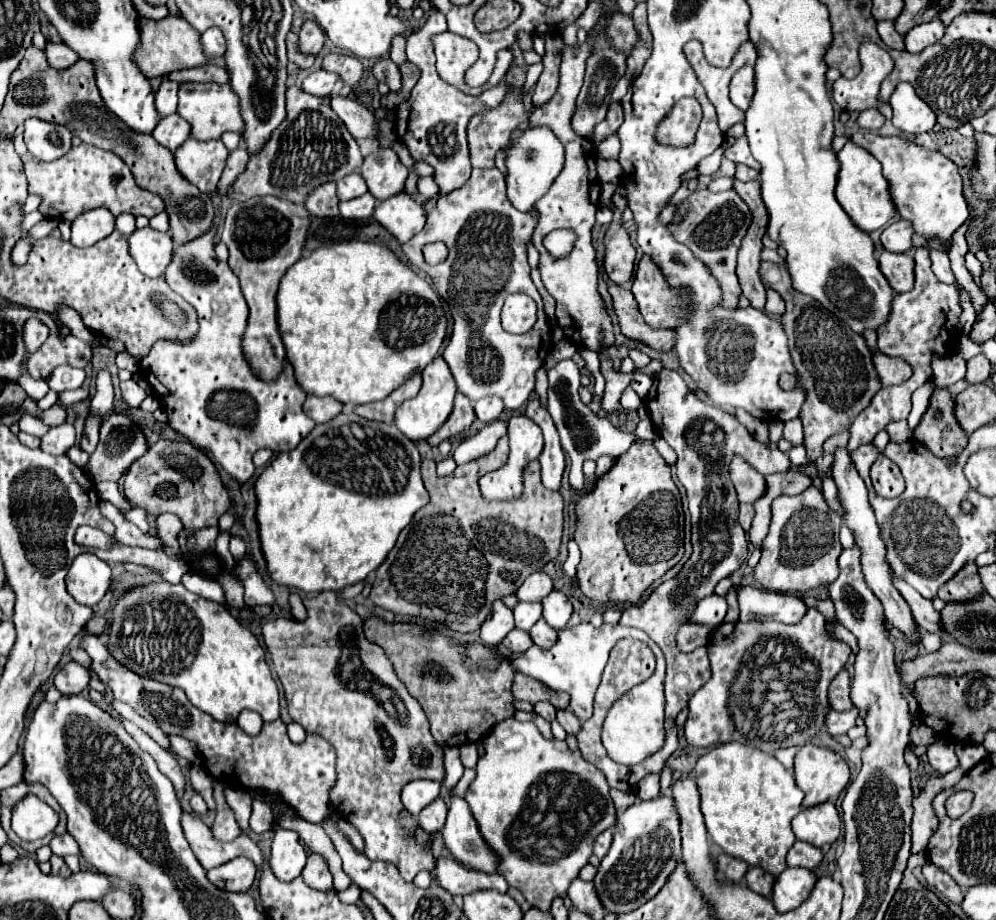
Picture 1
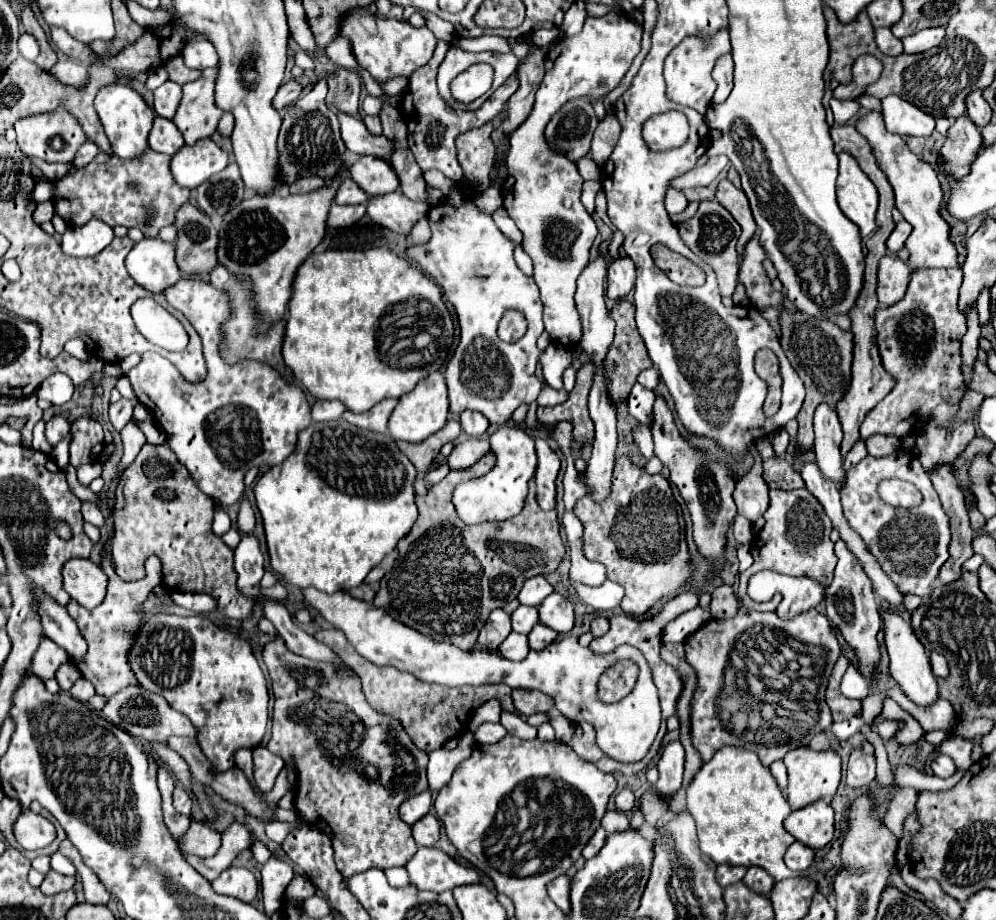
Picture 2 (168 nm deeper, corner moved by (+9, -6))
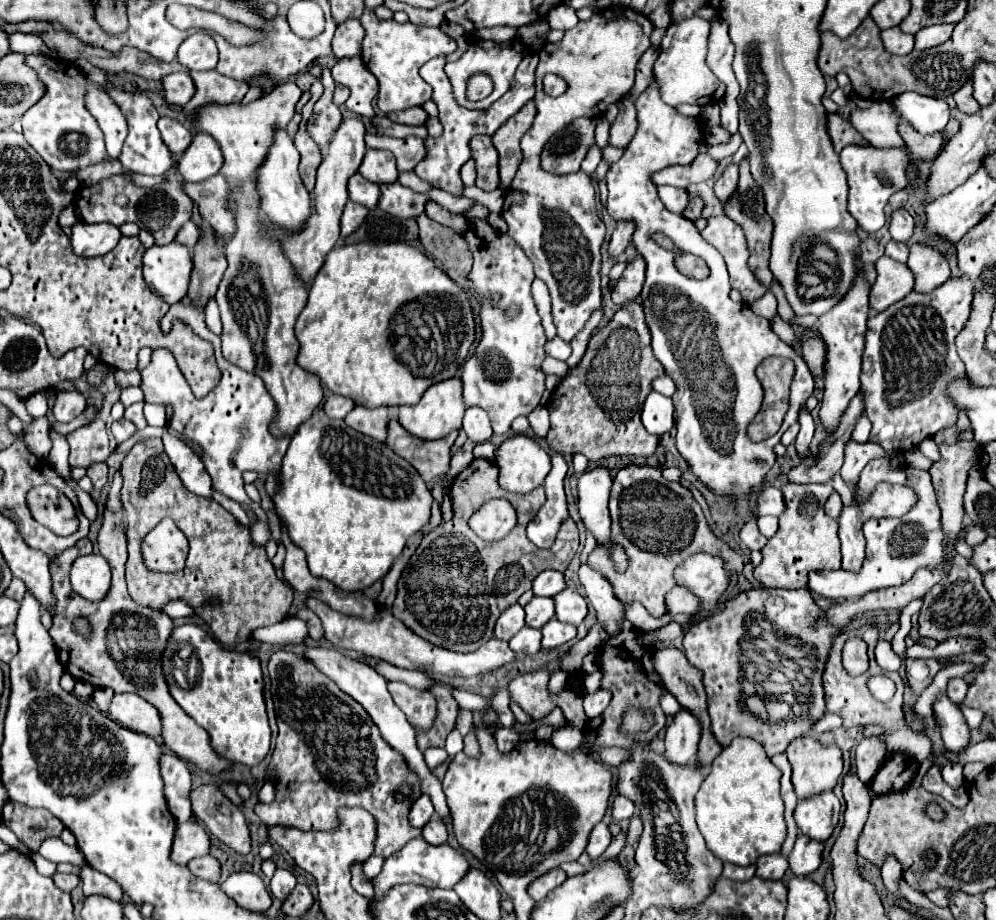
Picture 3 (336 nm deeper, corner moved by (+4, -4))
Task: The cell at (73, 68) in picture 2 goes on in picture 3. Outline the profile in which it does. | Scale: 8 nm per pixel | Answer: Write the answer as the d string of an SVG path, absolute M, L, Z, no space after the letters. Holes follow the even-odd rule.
M94 84L86 88L84 100L86 100L86 108L96 118L100 130L104 132L106 150L110 158L118 158L118 152L122 150L126 138L126 120L122 112L118 112L118 106L106 96L102 88L96 88Z

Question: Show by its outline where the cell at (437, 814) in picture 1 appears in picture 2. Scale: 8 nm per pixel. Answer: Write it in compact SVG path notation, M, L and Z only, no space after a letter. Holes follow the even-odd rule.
M427 814L417 824L413 824L411 830L413 830L413 838L419 846L435 846L437 840L439 840L441 824L439 824L437 816Z

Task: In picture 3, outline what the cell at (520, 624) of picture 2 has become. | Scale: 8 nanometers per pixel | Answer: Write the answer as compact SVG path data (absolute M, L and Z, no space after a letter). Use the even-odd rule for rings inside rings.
M532 598L526 606L526 626L542 628L548 620L554 618L554 602L552 598Z

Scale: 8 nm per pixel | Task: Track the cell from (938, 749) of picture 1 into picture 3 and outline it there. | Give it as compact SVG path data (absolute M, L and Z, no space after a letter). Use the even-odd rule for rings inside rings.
M946 764L944 768L942 768L942 776L944 776L944 780L950 784L950 786L962 786L964 784L964 776L962 776L962 766L960 764Z

